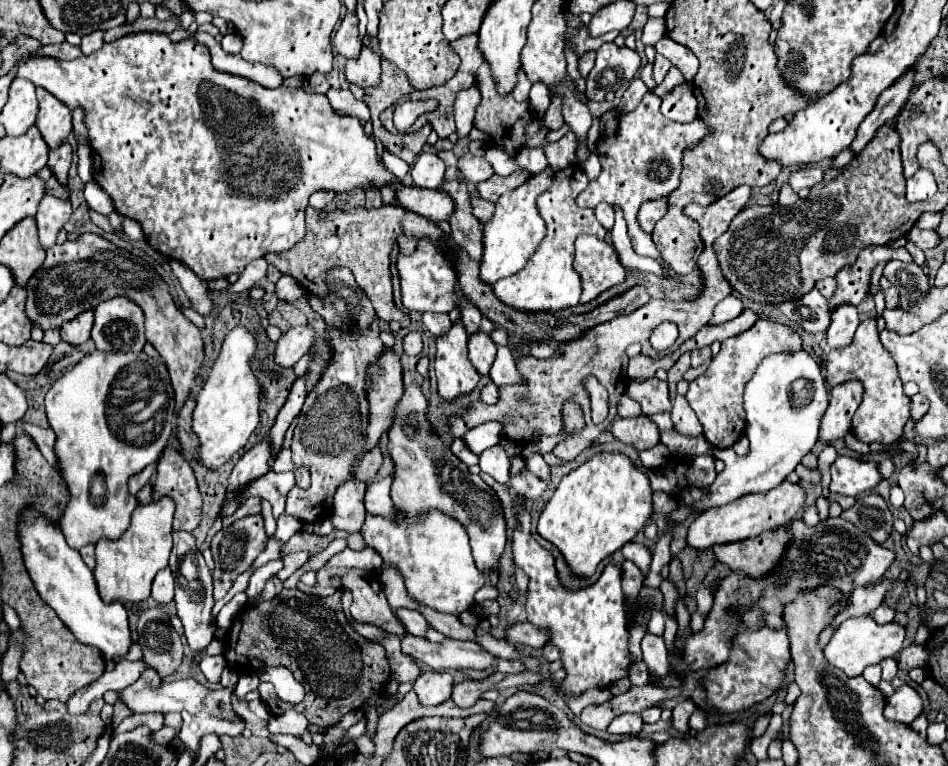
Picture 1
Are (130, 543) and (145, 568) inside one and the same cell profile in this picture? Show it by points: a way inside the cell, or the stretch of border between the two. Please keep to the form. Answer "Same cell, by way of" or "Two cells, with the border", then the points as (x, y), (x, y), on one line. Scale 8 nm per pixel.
Same cell, by way of (132, 556)

